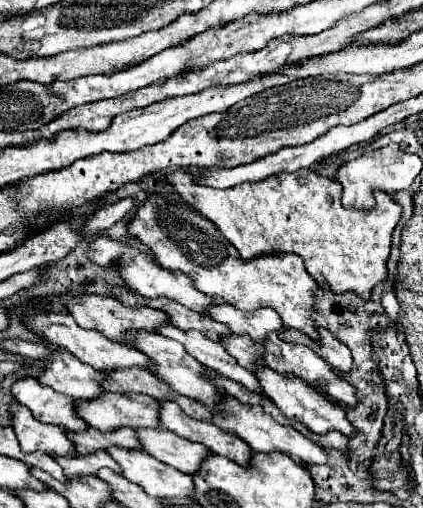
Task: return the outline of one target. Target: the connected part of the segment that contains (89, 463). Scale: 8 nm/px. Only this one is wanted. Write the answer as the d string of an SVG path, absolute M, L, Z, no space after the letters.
M89 454L89 456L77 456L77 458L55 458L59 466L65 470L67 478L83 478L83 476L95 476L101 468L111 468L113 472L121 474L121 466L107 454Z

